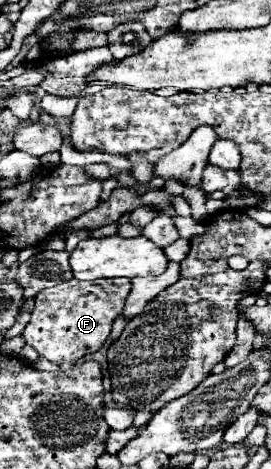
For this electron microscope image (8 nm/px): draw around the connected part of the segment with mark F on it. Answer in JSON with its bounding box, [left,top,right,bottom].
[21,277,131,363]

